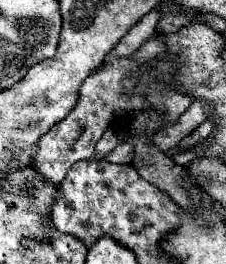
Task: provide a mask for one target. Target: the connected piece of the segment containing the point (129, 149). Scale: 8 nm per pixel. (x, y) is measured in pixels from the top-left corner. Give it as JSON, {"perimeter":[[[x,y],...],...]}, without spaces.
{"perimeter":[[[121,143],[115,147],[115,151],[111,155],[107,155],[107,161],[113,163],[131,163],[135,157],[135,149],[131,143]]]}

